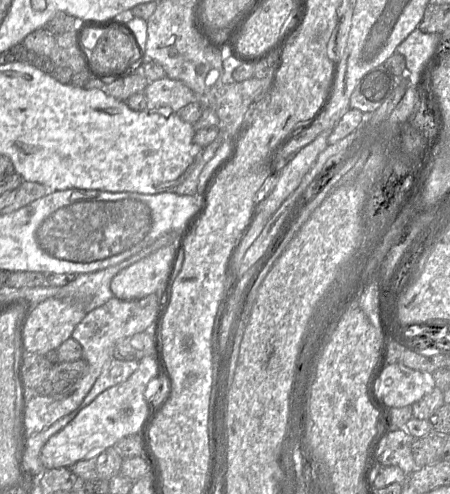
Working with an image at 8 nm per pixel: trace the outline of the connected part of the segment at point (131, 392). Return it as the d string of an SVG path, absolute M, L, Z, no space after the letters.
M145 356L139 360L137 370L126 381L103 391L64 428L47 440L40 452L44 468L70 468L78 461L115 446L126 436L138 433L141 435L154 412L145 400L144 392L149 381L158 374L159 364L154 356Z

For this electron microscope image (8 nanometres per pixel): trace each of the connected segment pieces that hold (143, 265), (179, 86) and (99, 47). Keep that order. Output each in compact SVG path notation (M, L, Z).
M169 244L119 271L110 282L114 297L120 300L137 300L159 293L171 255L172 244Z
M167 77L149 82L144 94L147 110L169 108L173 112L177 112L195 101L195 96L190 88L178 80Z
M110 27L102 31L89 57L93 68L104 74L117 74L134 67L141 58L139 47L124 30Z

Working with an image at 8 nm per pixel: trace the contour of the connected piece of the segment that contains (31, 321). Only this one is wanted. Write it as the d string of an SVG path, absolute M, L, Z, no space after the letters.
M49 298L34 306L24 329L23 347L25 352L45 354L57 349L64 341L72 336L75 327L87 313L81 305L63 299Z

